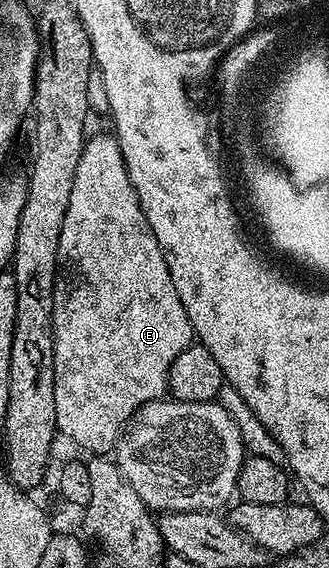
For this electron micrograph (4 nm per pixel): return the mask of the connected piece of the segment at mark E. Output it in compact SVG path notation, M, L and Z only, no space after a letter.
M114 136L95 137L84 144L81 159L77 163L77 175L73 175L73 192L69 194L69 211L65 211L65 223L61 223L61 239L57 251L57 271L53 291L53 403L55 404L55 427L75 445L88 449L91 455L107 455L118 446L125 426L139 412L139 408L150 401L160 400L168 392L170 367L177 355L193 344L191 320L173 287L165 255L141 211L141 203L129 183L129 171L121 155L121 147Z

